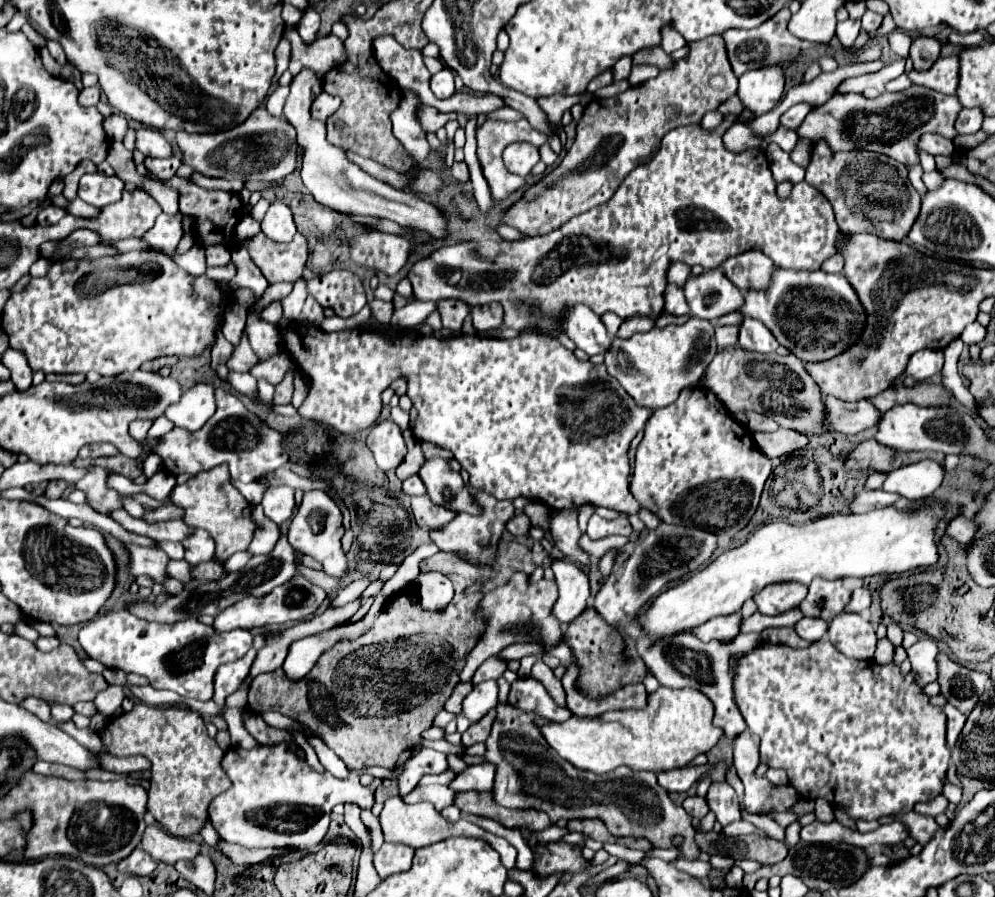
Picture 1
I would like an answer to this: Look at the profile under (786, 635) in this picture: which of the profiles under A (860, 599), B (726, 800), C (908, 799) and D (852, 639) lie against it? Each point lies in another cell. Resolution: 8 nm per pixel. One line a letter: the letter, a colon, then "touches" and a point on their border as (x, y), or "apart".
A: apart
B: apart
C: touches (786, 644)
D: apart

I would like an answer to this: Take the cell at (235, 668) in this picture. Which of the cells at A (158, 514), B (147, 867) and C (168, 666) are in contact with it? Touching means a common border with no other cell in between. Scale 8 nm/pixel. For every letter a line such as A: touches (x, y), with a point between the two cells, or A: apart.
A: apart
B: apart
C: touches (221, 666)

